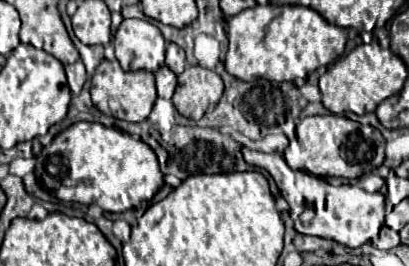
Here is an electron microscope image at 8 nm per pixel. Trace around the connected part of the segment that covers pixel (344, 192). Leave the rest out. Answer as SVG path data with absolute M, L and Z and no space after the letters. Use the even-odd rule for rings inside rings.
M244 148L244 160L252 166L260 166L270 172L270 176L276 180L278 190L290 204L290 216L294 220L294 228L300 234L320 236L334 240L338 244L344 244L348 248L358 248L366 242L374 242L379 236L380 229L384 225L384 196L380 192L366 192L360 186L354 184L342 184L332 186L324 178L310 176L308 172L292 170L282 153L264 153ZM304 210L312 210L314 216L308 222L302 222L300 216Z

